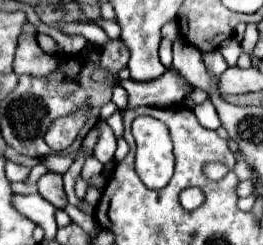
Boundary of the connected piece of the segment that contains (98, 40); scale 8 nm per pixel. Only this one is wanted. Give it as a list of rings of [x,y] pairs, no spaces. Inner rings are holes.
[[[58,23],[56,25],[57,29],[62,31],[65,34],[80,34],[85,37],[85,39],[96,46],[101,46],[108,41],[108,36],[105,34],[103,29],[98,27],[93,23],[82,24],[82,23]]]

